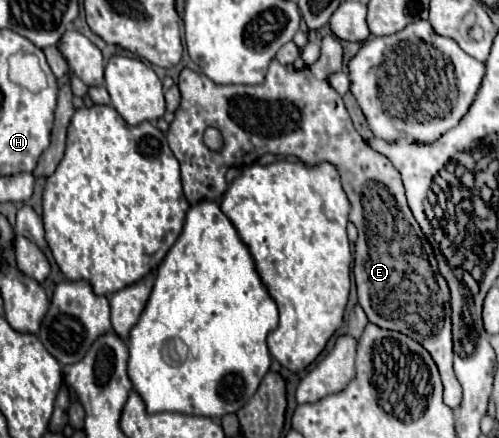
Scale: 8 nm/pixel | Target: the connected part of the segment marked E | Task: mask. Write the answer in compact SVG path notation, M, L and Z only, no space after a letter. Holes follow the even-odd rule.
M328 35L320 43L320 59L314 65L308 65L300 71L288 71L278 61L270 63L268 75L260 85L216 85L204 73L196 73L192 69L184 69L178 79L178 87L182 93L180 107L176 111L174 121L166 133L168 145L182 169L182 187L184 195L190 203L200 199L220 199L222 191L226 191L224 175L230 167L246 167L258 161L266 153L274 155L296 155L304 163L320 163L330 161L338 167L342 177L342 187L352 203L350 221L358 227L358 241L356 241L356 259L354 259L354 277L358 287L358 303L368 315L368 321L390 331L404 333L418 341L438 365L442 383L444 383L444 403L448 407L460 407L460 383L452 369L452 325L448 315L448 285L444 277L438 273L436 259L432 253L430 243L426 241L424 233L420 231L412 211L408 209L404 187L400 181L400 173L392 167L392 163L368 147L368 143L358 135L354 129L350 115L342 97L332 89L328 77L332 73L342 71L342 45L336 37ZM208 127L216 127L222 133L224 145L220 151L210 151L204 145L204 131Z

